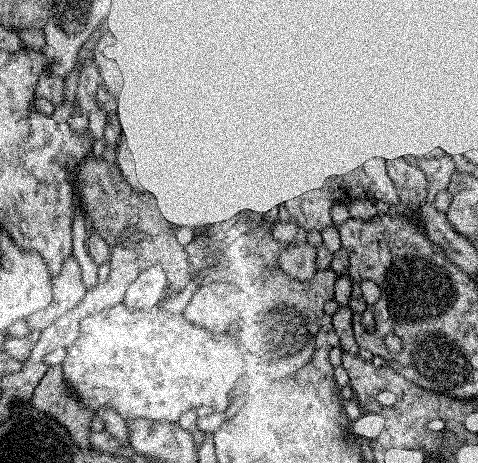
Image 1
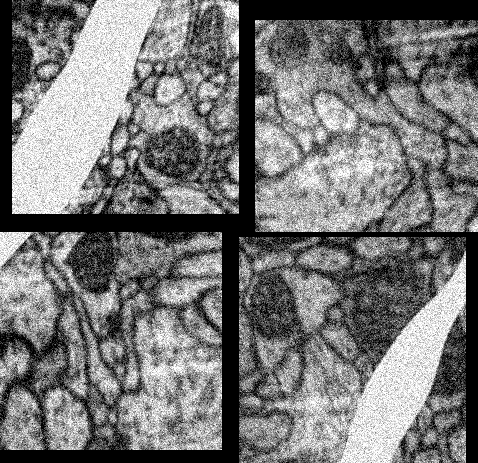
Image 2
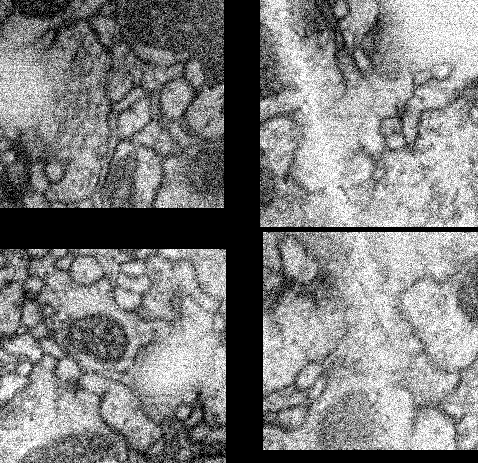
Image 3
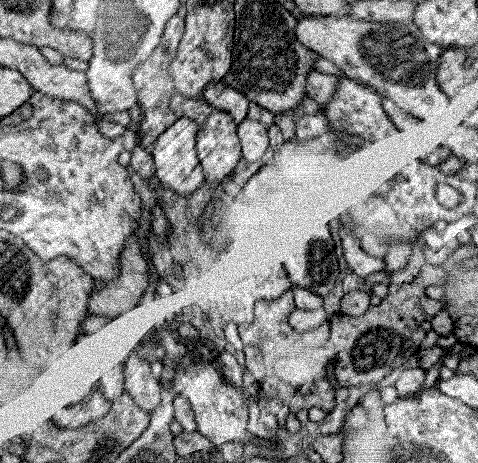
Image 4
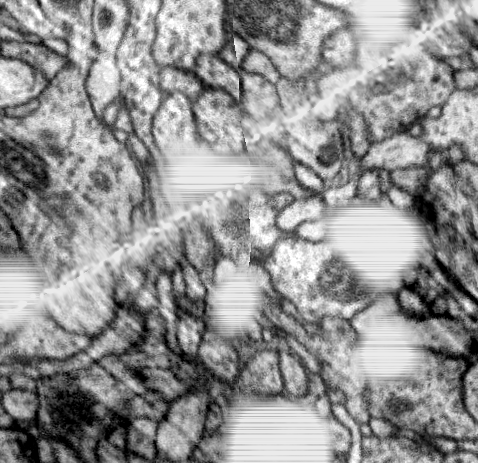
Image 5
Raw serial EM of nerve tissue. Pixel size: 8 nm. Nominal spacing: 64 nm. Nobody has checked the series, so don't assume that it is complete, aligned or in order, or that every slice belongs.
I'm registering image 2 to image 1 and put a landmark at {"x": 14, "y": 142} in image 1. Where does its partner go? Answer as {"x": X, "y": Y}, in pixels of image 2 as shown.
{"x": 196, "y": 413}

